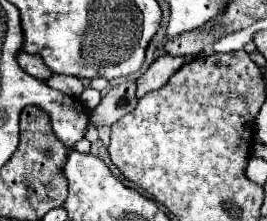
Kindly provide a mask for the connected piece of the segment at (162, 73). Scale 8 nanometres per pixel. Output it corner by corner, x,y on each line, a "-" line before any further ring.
164,54
164,56
156,58
154,64
138,78
136,96
142,98
146,92
156,90
156,88
162,88
168,82
168,78
178,68
182,68
184,62
190,62
190,60
194,60
194,56
172,56
172,54

